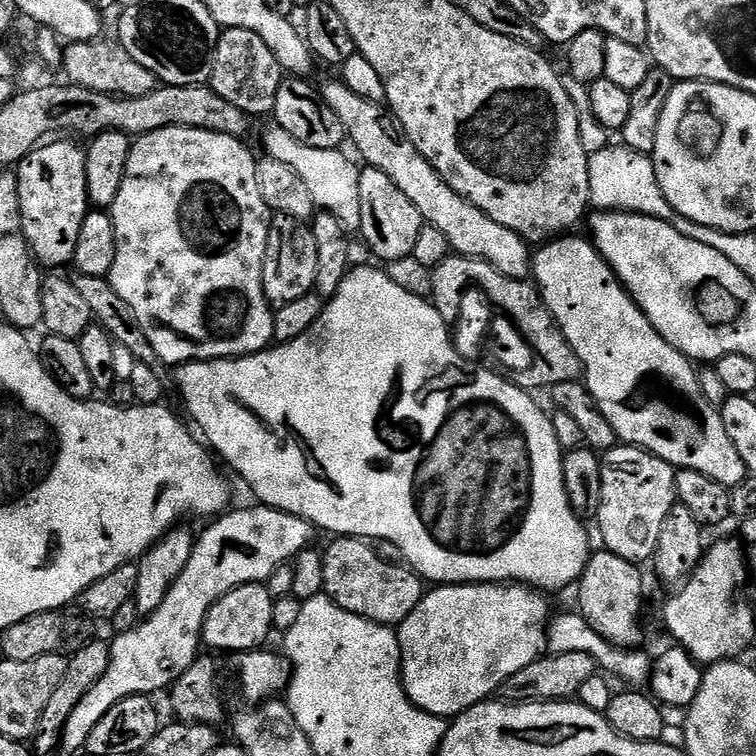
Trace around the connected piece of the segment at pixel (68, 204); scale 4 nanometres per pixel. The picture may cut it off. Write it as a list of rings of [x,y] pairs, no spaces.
[[[56,138],[34,149],[15,169],[18,198],[20,199],[20,230],[23,232],[28,249],[32,251],[37,264],[48,270],[60,270],[63,264],[72,264],[74,246],[78,244],[78,230],[90,210],[86,190],[85,149],[68,138]]]

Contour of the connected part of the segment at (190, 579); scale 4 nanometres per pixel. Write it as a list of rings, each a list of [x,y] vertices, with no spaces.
[[[254,504],[252,508],[233,510],[213,519],[202,536],[197,537],[190,561],[167,591],[166,598],[162,598],[158,610],[141,619],[129,632],[117,635],[111,641],[112,657],[106,666],[106,672],[102,674],[102,678],[98,678],[98,682],[94,682],[86,698],[82,698],[78,706],[74,706],[70,718],[66,718],[64,735],[60,738],[60,748],[63,751],[83,753],[88,747],[94,726],[98,726],[98,722],[102,722],[102,718],[118,702],[131,696],[151,697],[152,692],[163,693],[171,688],[173,682],[201,655],[204,618],[210,606],[214,606],[214,602],[240,585],[265,583],[278,566],[295,561],[301,552],[309,551],[313,547],[312,539],[318,535],[317,529],[309,520],[303,520],[289,512],[279,512],[268,505]]]

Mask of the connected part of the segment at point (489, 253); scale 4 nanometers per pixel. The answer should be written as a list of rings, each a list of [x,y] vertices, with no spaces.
[[[336,78],[322,88],[322,95],[330,110],[338,114],[350,144],[352,140],[353,146],[360,151],[359,159],[364,159],[363,163],[367,167],[382,170],[386,178],[391,178],[394,186],[398,186],[398,190],[402,190],[402,194],[406,194],[406,198],[410,198],[410,202],[418,206],[418,214],[422,214],[425,224],[446,234],[448,247],[455,255],[486,262],[511,280],[529,279],[533,253],[528,241],[521,239],[512,230],[498,226],[494,218],[490,218],[485,212],[478,210],[478,206],[450,190],[448,183],[426,162],[426,158],[418,154],[418,150],[410,143],[397,124],[396,117],[387,107],[366,98],[358,98],[354,90],[350,90]]]

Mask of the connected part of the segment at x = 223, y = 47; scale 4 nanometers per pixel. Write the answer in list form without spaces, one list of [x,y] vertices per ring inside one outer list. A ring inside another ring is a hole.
[[[241,28],[225,29],[216,42],[212,60],[209,87],[215,90],[220,98],[236,106],[250,118],[271,115],[276,109],[277,90],[276,71],[281,68],[273,51],[254,31]]]

